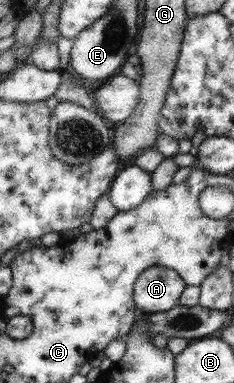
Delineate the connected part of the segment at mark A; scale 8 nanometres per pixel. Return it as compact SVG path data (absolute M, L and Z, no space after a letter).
M153 266L150 269L143 270L134 284L135 308L138 313L142 314L166 312L179 304L179 297L183 294L186 286L187 283L183 281L181 276L168 267Z

